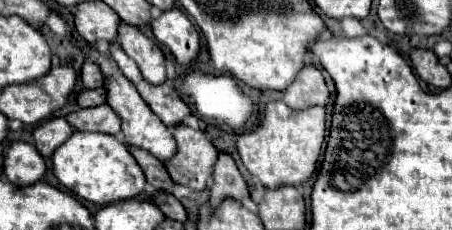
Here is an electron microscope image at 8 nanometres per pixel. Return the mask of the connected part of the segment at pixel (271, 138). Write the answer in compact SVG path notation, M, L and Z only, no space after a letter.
M281 100L267 102L259 126L251 132L239 134L235 142L241 162L245 164L251 176L257 179L255 188L250 193L252 200L258 204L265 188L277 188L281 184L295 186L315 176L315 164L325 142L325 110L321 106L291 110Z

